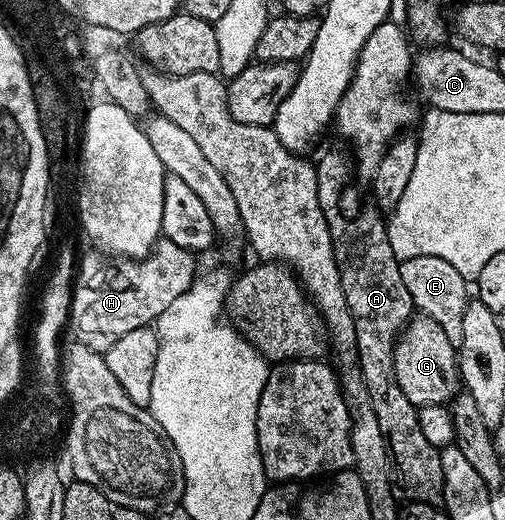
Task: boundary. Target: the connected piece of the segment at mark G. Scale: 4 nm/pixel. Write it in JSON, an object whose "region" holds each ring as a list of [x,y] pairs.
{"region":[[[422,313],[410,318],[397,337],[393,349],[393,371],[399,388],[403,388],[403,396],[407,396],[407,400],[418,408],[431,404],[446,405],[461,386],[458,347],[447,340],[443,328],[439,328],[435,320]]]}

